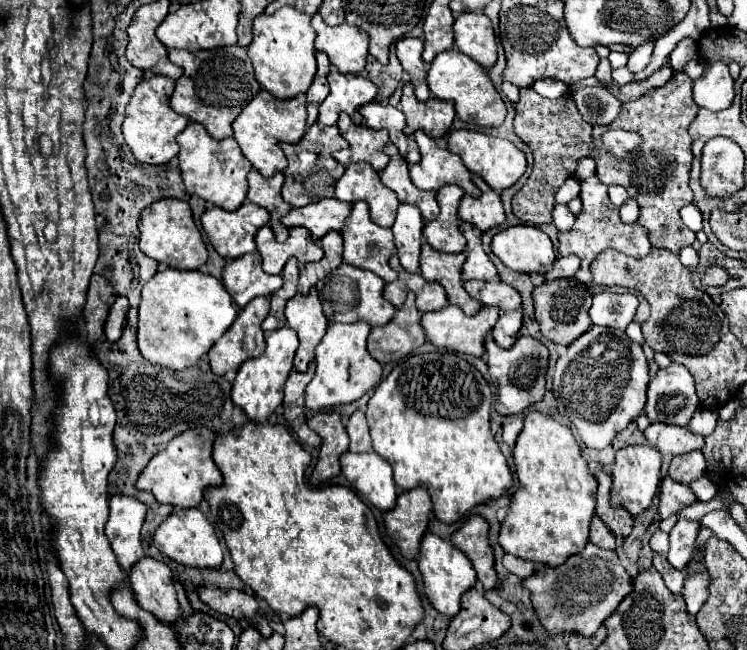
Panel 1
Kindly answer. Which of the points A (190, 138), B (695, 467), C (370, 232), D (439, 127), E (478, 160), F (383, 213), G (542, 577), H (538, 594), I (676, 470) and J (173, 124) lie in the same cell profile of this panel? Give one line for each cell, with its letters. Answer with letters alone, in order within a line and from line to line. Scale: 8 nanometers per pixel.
A
B I
C
D
E
F
G H
J

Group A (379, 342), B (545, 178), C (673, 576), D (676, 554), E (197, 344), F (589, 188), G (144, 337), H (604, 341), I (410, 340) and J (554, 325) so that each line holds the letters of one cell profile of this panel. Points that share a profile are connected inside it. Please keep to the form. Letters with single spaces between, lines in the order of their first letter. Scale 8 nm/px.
A I
B
C
D
E G
F
H
J

